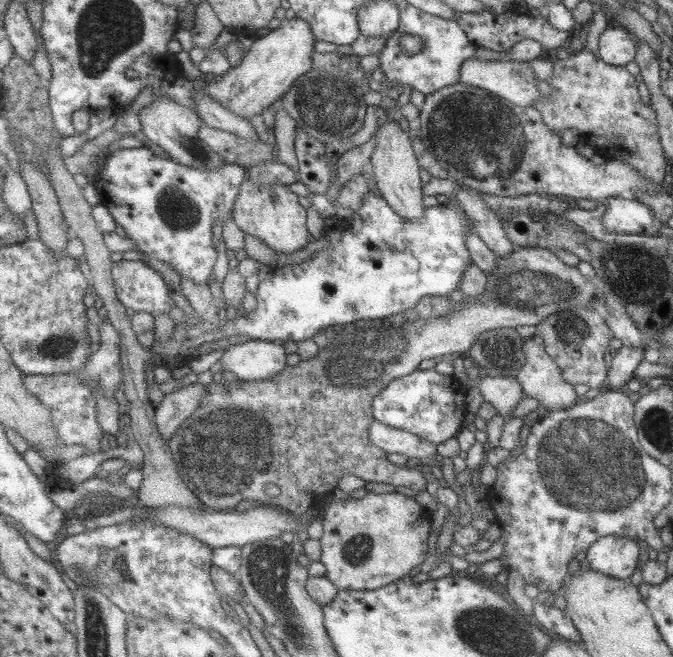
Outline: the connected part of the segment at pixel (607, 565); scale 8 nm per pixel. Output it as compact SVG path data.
M625 536L598 537L585 551L591 570L619 580L628 579L638 565L639 547L635 540Z

